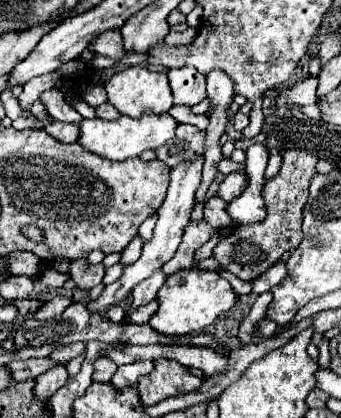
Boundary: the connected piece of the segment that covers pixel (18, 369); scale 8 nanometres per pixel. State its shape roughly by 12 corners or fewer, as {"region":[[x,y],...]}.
{"region":[[53,359],[9,363],[13,379],[27,381],[57,367]]}

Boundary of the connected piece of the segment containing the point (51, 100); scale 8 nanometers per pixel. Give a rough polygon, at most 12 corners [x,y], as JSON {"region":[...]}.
{"region":[[59,89],[45,91],[41,101],[57,121],[79,125],[83,117],[63,101]]}

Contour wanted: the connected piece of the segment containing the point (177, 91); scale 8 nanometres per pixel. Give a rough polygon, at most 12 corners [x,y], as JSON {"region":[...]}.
{"region":[[195,67],[167,73],[173,105],[193,107],[207,99],[205,75]]}

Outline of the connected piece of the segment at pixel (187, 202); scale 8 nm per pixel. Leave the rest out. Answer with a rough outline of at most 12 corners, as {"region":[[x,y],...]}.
{"region":[[201,157],[171,169],[153,237],[87,305],[105,313],[177,253],[191,223]]}

